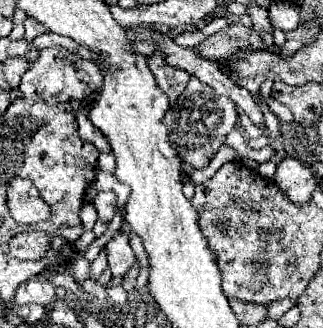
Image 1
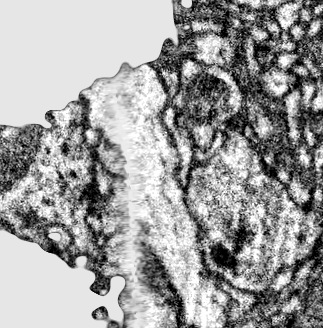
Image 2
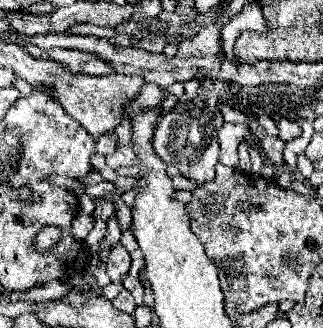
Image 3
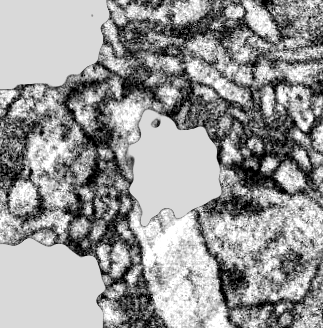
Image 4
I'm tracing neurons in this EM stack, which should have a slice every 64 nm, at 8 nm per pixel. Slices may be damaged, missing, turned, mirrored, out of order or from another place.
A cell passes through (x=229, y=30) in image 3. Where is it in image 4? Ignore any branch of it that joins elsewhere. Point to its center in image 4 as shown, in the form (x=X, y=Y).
(x=257, y=17)

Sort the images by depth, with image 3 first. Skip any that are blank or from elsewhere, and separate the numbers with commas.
3, 4, 1, 2

